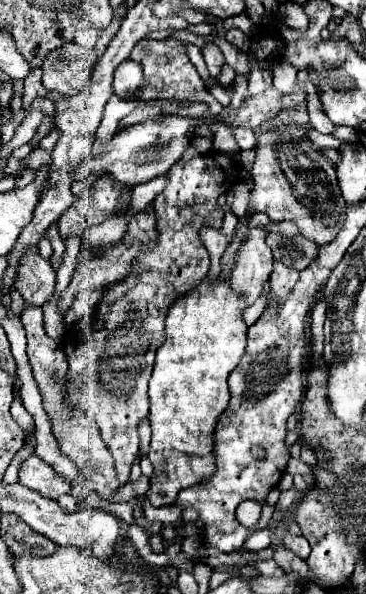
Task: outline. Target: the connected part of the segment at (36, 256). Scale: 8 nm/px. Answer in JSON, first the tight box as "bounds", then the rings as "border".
{"bounds":[16,251,56,307],"border":[[[30,251],[18,267],[16,289],[28,305],[44,307],[56,289],[56,271],[52,263],[42,259],[38,251]]]}

